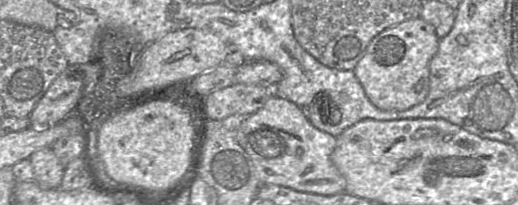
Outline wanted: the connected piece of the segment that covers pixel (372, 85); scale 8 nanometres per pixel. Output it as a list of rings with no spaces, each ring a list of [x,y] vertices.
[[[422,18],[404,21],[375,36],[353,72],[371,103],[385,111],[403,111],[421,103],[429,92],[429,64],[439,38]]]

